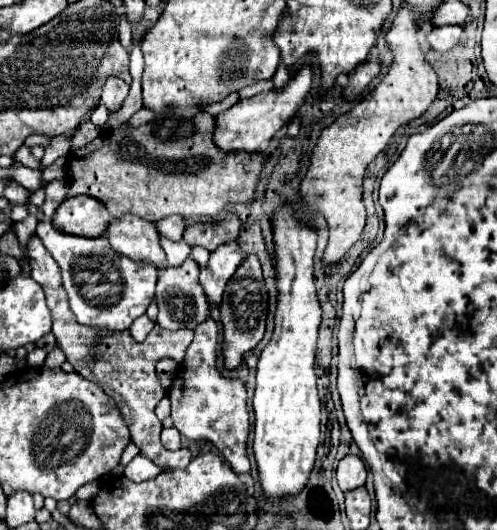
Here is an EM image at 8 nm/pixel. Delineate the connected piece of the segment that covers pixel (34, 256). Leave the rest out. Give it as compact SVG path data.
M31 235L27 241L27 255L31 261L31 277L43 287L47 305L53 315L53 335L57 339L57 347L63 349L67 355L67 361L75 367L77 373L81 373L91 383L97 383L109 393L121 409L121 415L129 423L131 441L141 449L141 455L149 457L157 465L165 465L165 469L183 469L191 461L191 451L167 451L161 441L159 433L163 429L161 421L155 415L157 403L165 397L155 365L165 359L177 359L179 363L185 359L185 349L189 347L189 341L193 341L193 331L179 329L179 331L167 331L159 325L153 327L149 337L143 343L133 341L129 331L123 333L109 333L109 331L95 331L91 327L79 325L73 319L73 313L69 309L67 293L61 285L61 271L57 261L51 257L51 253L45 249L41 239L37 235Z

